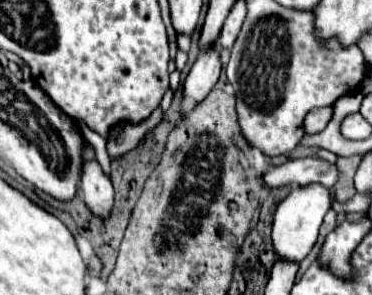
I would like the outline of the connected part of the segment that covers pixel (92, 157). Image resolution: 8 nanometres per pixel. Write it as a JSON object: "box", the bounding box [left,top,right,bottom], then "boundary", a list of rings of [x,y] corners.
{"box":[80,142,114,216],"boundary":[[[84,142],[82,146],[82,174],[80,174],[80,192],[82,192],[82,198],[86,202],[86,206],[98,214],[98,216],[108,216],[110,214],[110,208],[112,208],[112,196],[114,196],[114,190],[112,190],[112,184],[110,184],[110,178],[102,172],[98,160],[96,160],[96,152],[94,152],[94,146],[90,142]]]}

